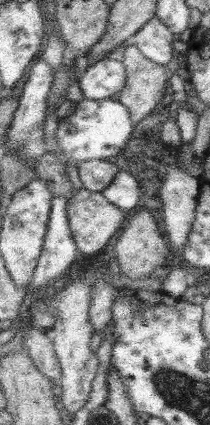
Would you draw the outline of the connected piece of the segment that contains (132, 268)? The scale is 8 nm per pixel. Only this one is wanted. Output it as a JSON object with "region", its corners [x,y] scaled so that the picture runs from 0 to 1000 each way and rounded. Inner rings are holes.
{"region":[[[700,494],[648,499],[629,515],[600,522],[543,576],[543,591],[571,640],[629,659],[705,654],[733,633],[805,619],[814,605],[800,565],[762,551],[733,511]]]}

